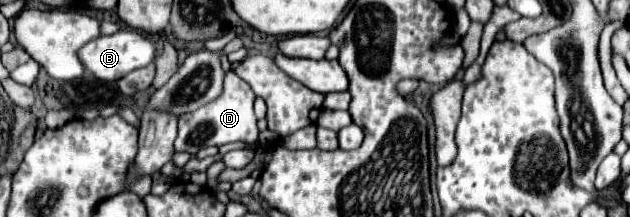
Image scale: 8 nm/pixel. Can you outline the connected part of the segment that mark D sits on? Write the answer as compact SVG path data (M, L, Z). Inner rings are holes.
M233 71L225 75L225 89L221 97L201 109L197 113L187 113L179 119L179 135L175 139L175 151L185 151L189 155L195 155L203 145L215 145L221 147L225 143L247 143L247 145L259 145L259 131L255 125L255 113L253 113L253 101L255 93L253 89L237 77Z

